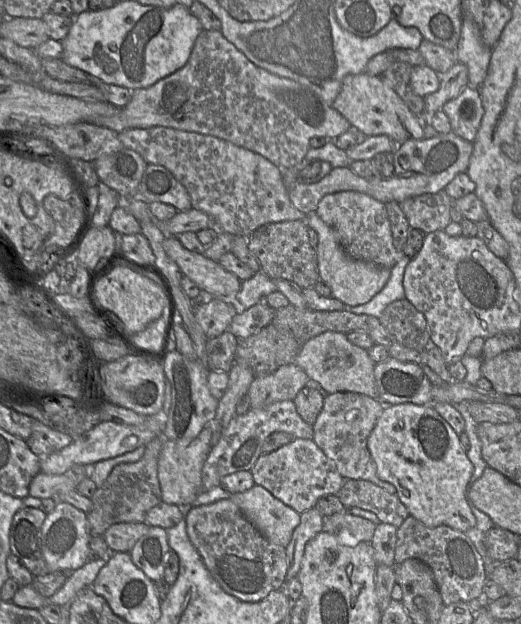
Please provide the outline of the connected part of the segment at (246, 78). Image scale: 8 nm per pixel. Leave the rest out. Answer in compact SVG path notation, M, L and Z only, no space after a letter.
M216 30L200 33L188 62L181 69L148 88L132 91L131 100L117 114L96 117L92 123L117 133L162 126L212 135L258 153L278 168L289 168L300 163L311 148L311 138L321 136L334 140L352 126L340 112L324 103L307 87L256 66Z

